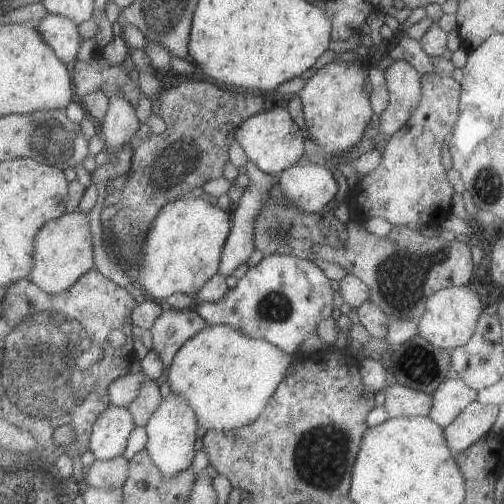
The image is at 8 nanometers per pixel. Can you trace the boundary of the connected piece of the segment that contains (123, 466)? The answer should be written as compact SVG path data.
M125 456L114 460L98 460L85 470L82 487L110 489L123 487L129 476L129 460Z

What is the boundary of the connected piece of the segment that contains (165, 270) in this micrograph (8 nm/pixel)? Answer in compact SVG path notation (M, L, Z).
M186 196L166 204L152 222L154 226L146 236L140 268L135 274L135 281L142 286L146 297L163 303L172 294L180 292L194 298L202 286L219 272L222 252L232 230L232 221L230 210L223 210L200 197Z

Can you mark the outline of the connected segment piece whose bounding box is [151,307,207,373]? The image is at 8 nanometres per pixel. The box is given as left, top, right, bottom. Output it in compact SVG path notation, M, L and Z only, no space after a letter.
M164 307L164 310L158 318L156 318L156 322L154 322L154 326L152 326L152 349L158 356L160 356L160 360L164 363L164 371L167 373L170 369L171 362L174 359L174 356L180 350L180 346L186 340L193 338L204 326L207 326L207 323L200 317L198 314L192 309L188 311L184 310L175 310L167 307Z

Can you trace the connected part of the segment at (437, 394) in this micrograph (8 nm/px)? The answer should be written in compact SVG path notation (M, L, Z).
M460 377L446 379L433 392L433 403L429 417L446 428L461 412L477 400L477 391L470 388Z

